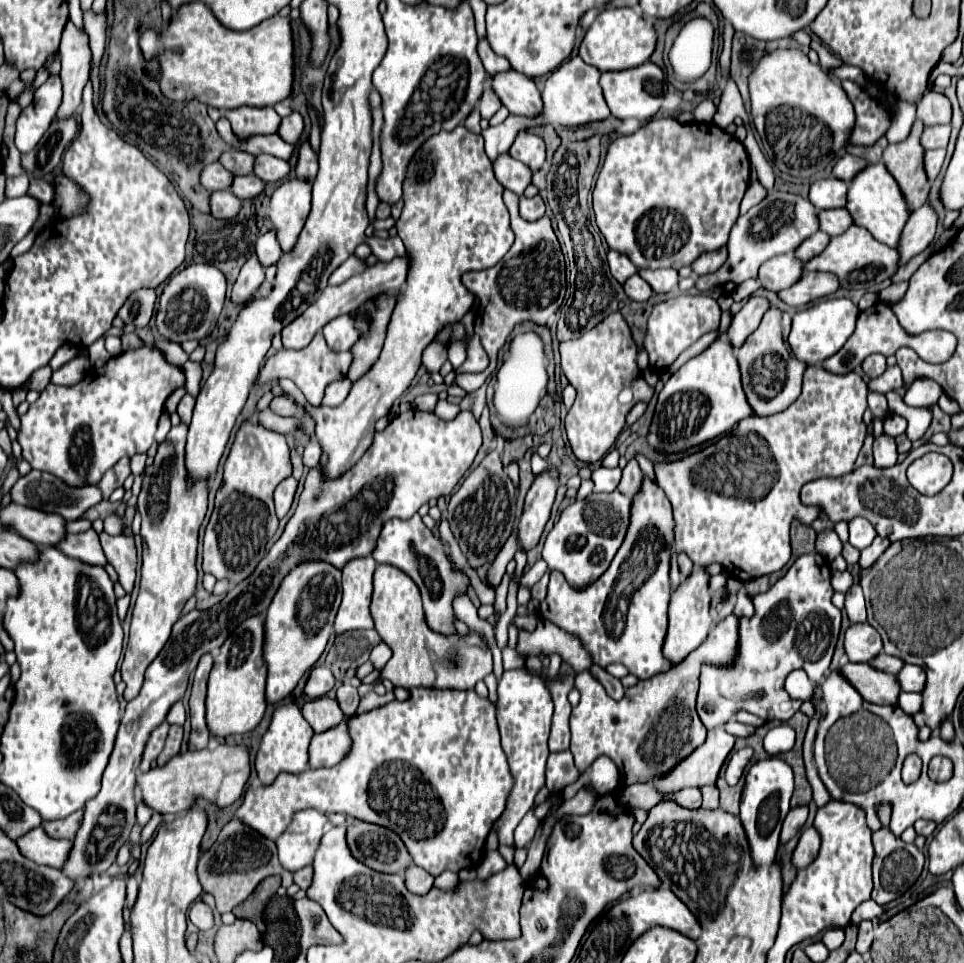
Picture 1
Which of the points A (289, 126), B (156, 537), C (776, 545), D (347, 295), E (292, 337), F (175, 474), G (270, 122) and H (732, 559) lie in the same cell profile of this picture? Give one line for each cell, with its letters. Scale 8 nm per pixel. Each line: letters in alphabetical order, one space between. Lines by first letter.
A
B F
C H
D E
G

